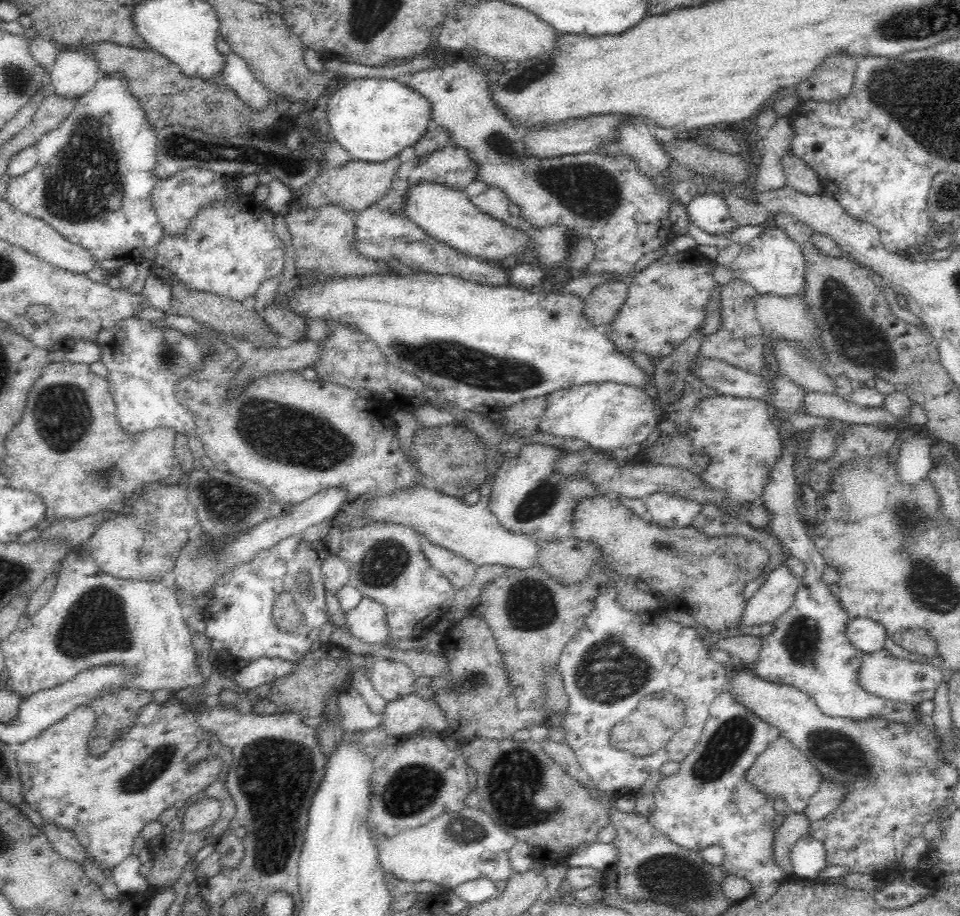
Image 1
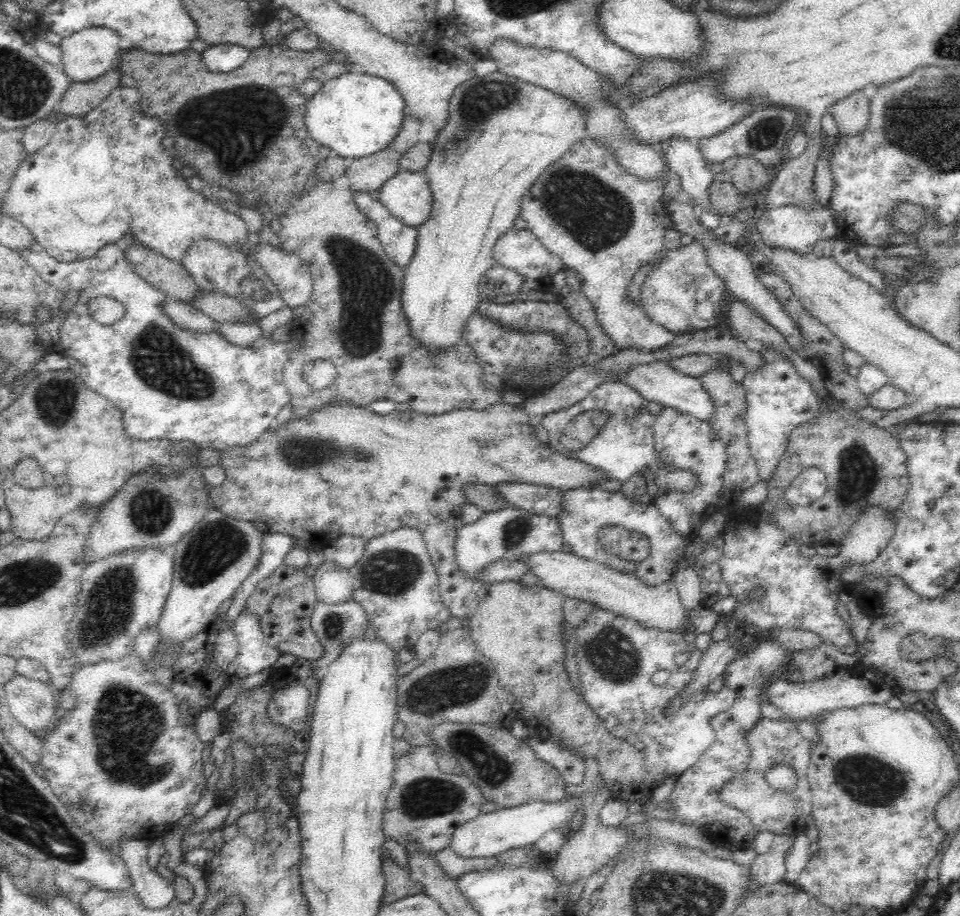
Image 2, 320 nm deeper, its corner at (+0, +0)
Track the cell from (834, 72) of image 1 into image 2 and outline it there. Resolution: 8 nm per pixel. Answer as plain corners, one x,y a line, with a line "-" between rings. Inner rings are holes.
864,91
840,99
829,108
838,127
839,136
854,138
860,136
870,124
870,101

